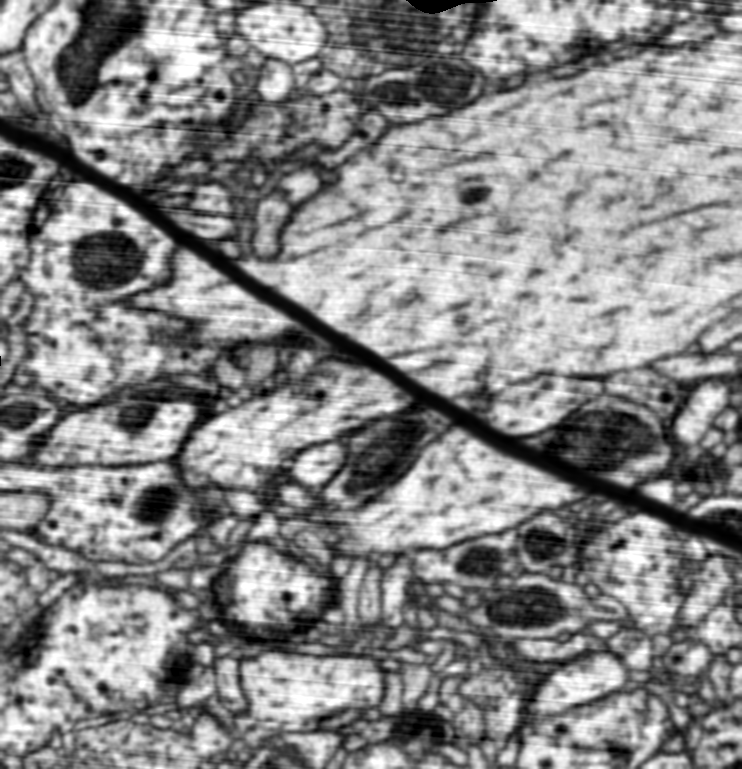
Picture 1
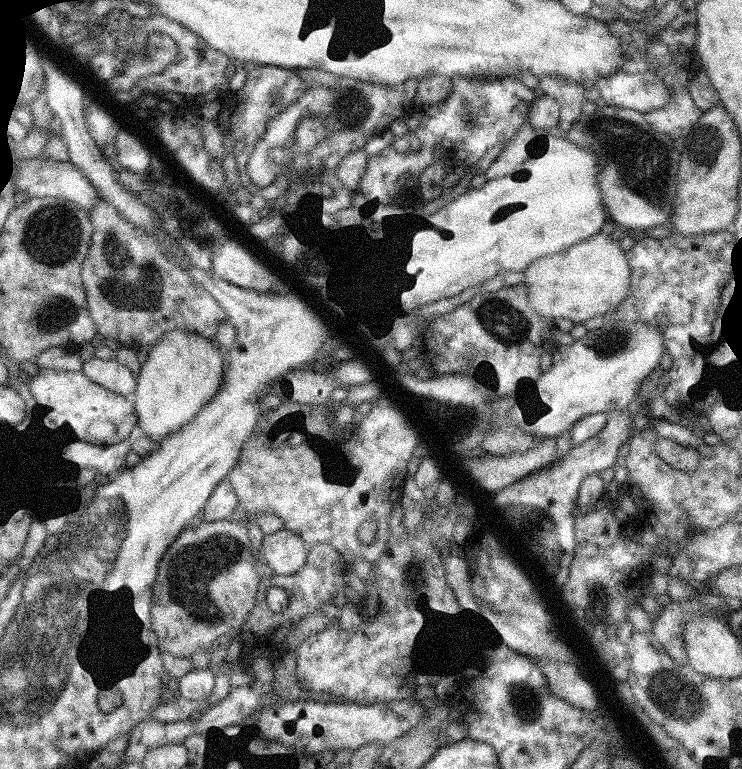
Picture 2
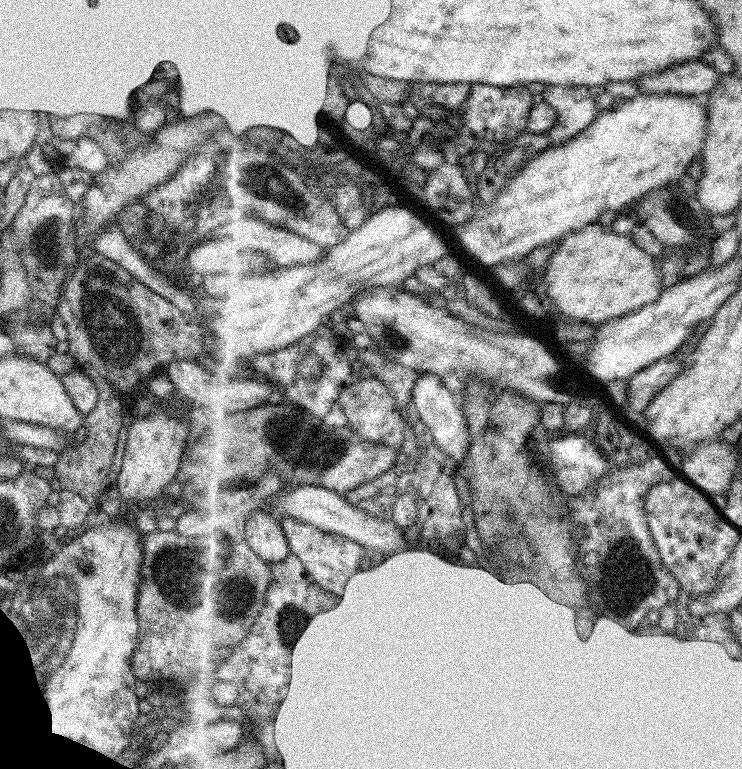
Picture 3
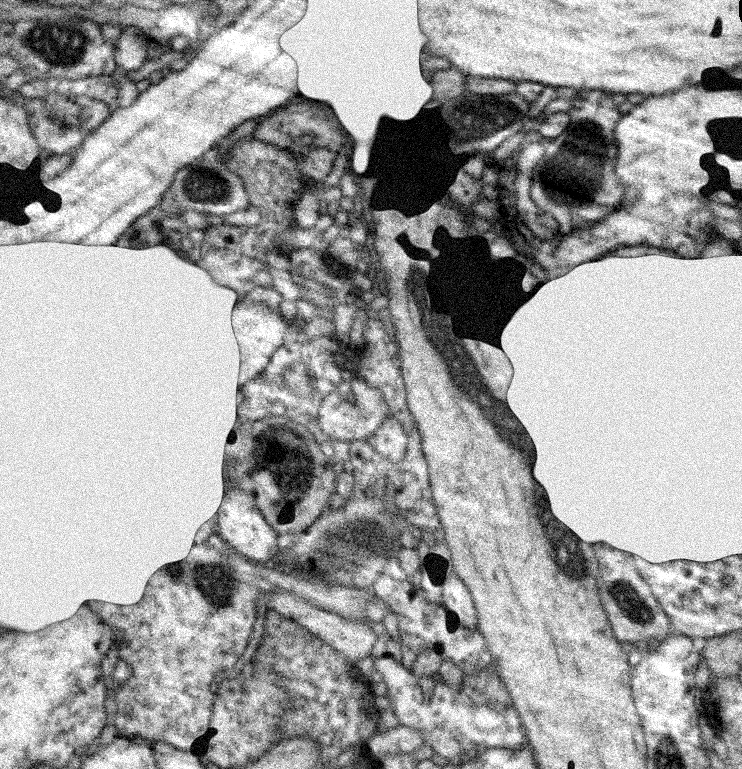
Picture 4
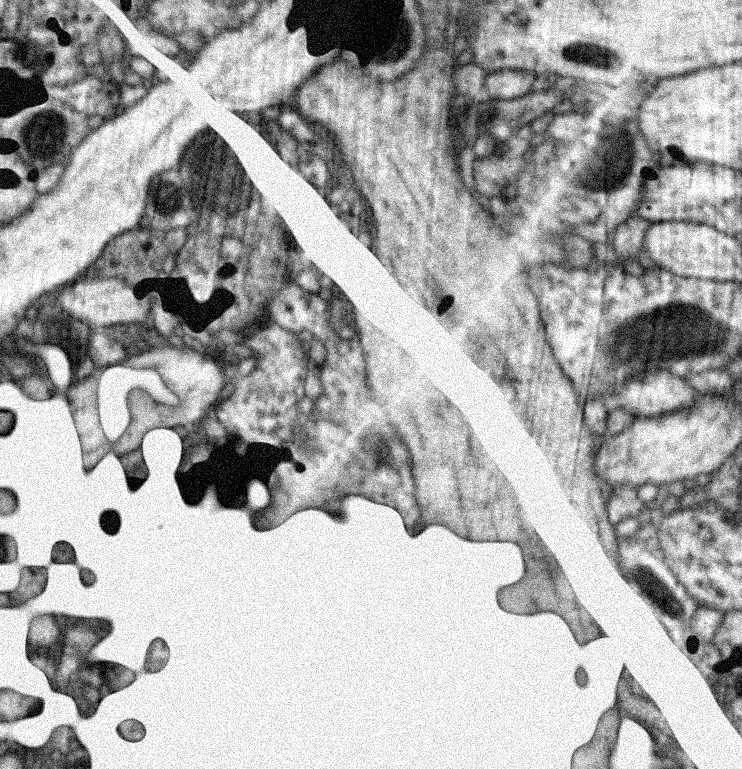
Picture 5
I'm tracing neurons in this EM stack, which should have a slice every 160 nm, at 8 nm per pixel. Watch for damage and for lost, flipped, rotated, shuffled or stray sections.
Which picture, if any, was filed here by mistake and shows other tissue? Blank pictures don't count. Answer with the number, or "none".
1

